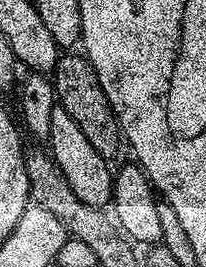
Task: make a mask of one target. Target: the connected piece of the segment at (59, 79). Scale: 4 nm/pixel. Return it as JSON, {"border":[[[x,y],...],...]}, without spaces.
{"border":[[[75,54],[60,55],[53,73],[55,99],[58,107],[63,108],[65,114],[69,114],[69,118],[73,118],[73,122],[77,122],[77,126],[81,126],[81,134],[85,134],[85,138],[89,138],[93,150],[97,150],[97,154],[101,154],[101,158],[105,158],[108,162],[114,161],[114,156],[119,152],[119,144],[121,148],[121,133],[117,118],[113,114],[113,106],[109,106],[109,98],[105,98],[105,90],[101,90],[101,82],[97,78],[97,70],[93,70],[93,66],[87,61],[86,55],[71,55]]]}

